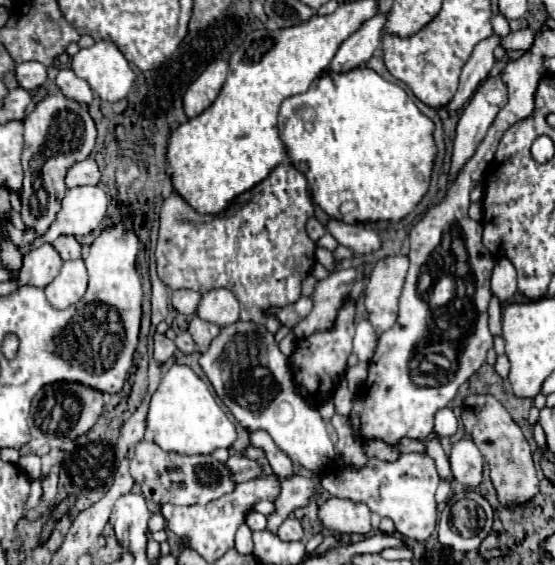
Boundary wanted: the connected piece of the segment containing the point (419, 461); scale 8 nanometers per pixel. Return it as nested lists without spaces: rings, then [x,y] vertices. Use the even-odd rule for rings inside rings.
[[[402,454],[396,462],[382,462],[378,458],[370,458],[362,470],[346,470],[336,466],[334,472],[320,478],[320,484],[326,492],[338,498],[346,498],[352,502],[364,502],[372,512],[382,518],[392,518],[396,530],[410,540],[426,540],[438,522],[434,494],[438,488],[440,476],[436,464],[430,456],[418,454]]]

